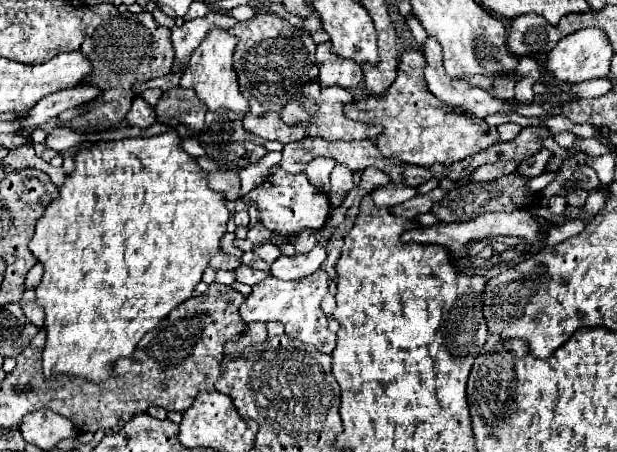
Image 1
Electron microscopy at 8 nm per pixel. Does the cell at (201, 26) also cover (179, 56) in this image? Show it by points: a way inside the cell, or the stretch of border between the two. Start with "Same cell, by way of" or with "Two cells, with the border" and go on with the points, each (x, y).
Same cell, by way of (190, 42)

